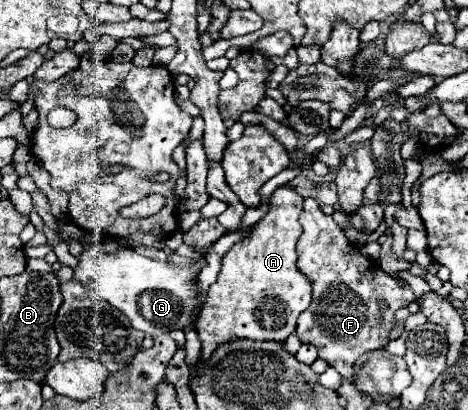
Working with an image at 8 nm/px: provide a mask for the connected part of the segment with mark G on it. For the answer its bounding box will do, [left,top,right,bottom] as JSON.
[73,245,205,335]

